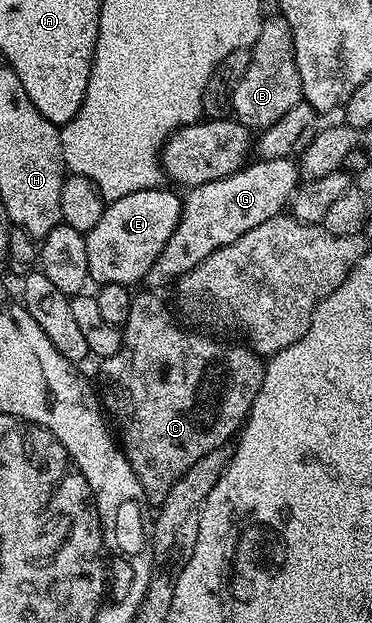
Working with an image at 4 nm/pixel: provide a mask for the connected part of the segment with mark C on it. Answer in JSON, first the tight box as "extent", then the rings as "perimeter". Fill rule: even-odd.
{"extent":[98,291,265,505],"perimeter":[[[143,291],[132,298],[128,319],[121,326],[121,332],[120,348],[98,364],[98,386],[105,400],[106,414],[113,420],[122,453],[141,485],[143,495],[159,505],[172,485],[194,463],[201,461],[205,453],[226,446],[247,422],[253,401],[263,384],[265,363],[263,359],[255,363],[253,350],[231,351],[231,347],[215,347],[215,343],[207,343],[207,339],[191,339],[191,329],[175,327],[166,305],[151,291]]]}

